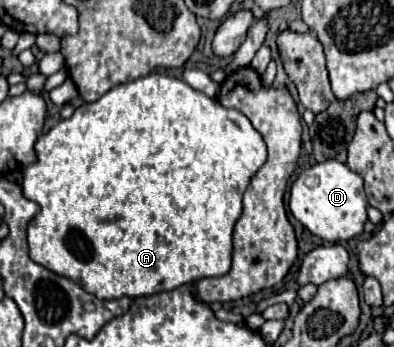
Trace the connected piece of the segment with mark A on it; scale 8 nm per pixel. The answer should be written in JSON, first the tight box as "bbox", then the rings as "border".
{"bbox":[23,74,267,300],"border":[[[149,74],[137,78],[133,82],[119,84],[103,94],[97,102],[81,104],[69,120],[61,120],[47,134],[39,136],[35,144],[37,162],[29,164],[23,170],[23,194],[39,204],[37,216],[29,222],[27,238],[29,238],[29,256],[45,266],[47,270],[65,276],[77,282],[83,290],[95,294],[101,300],[113,300],[121,296],[137,298],[151,296],[157,292],[173,290],[189,282],[197,282],[207,276],[223,276],[231,268],[233,256],[233,226],[241,216],[241,198],[257,174],[257,170],[267,160],[267,148],[259,136],[259,132],[251,126],[251,122],[237,110],[223,108],[215,98],[209,98],[197,90],[193,90],[182,78],[166,74]]]}

